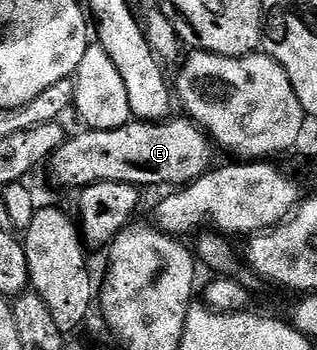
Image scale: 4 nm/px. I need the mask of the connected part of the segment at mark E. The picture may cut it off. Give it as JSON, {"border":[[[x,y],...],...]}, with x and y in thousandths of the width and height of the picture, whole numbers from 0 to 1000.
{"border":[[[536,334],[505,351],[461,351],[454,346],[410,346],[382,354],[363,369],[256,369],[243,389],[208,394],[196,420],[148,457],[155,500],[192,534],[233,534],[252,540],[281,534],[312,517],[375,517],[407,523],[416,534],[461,540],[457,534],[508,534],[517,523],[558,523],[546,529],[593,529],[640,506],[678,474],[672,431],[678,411],[606,340],[593,334]]]}

